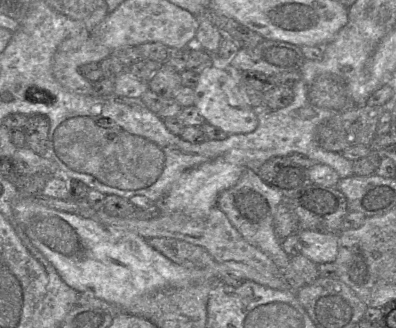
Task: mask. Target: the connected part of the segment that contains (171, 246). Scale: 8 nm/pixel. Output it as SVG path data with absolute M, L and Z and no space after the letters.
M150 238L148 244L174 263L187 267L204 269L216 261L201 246L173 238Z

